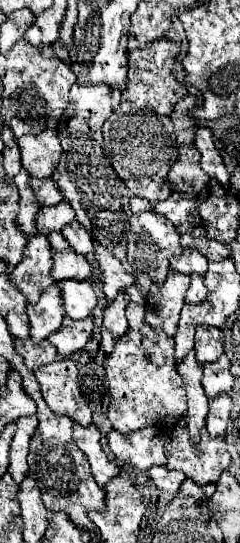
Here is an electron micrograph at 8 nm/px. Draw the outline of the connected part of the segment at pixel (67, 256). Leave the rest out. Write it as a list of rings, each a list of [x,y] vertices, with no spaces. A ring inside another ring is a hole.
[[[61,232],[47,236],[51,242],[51,254],[53,254],[53,268],[51,278],[53,280],[87,280],[91,278],[91,264],[77,256],[71,246],[67,246],[67,240]]]

